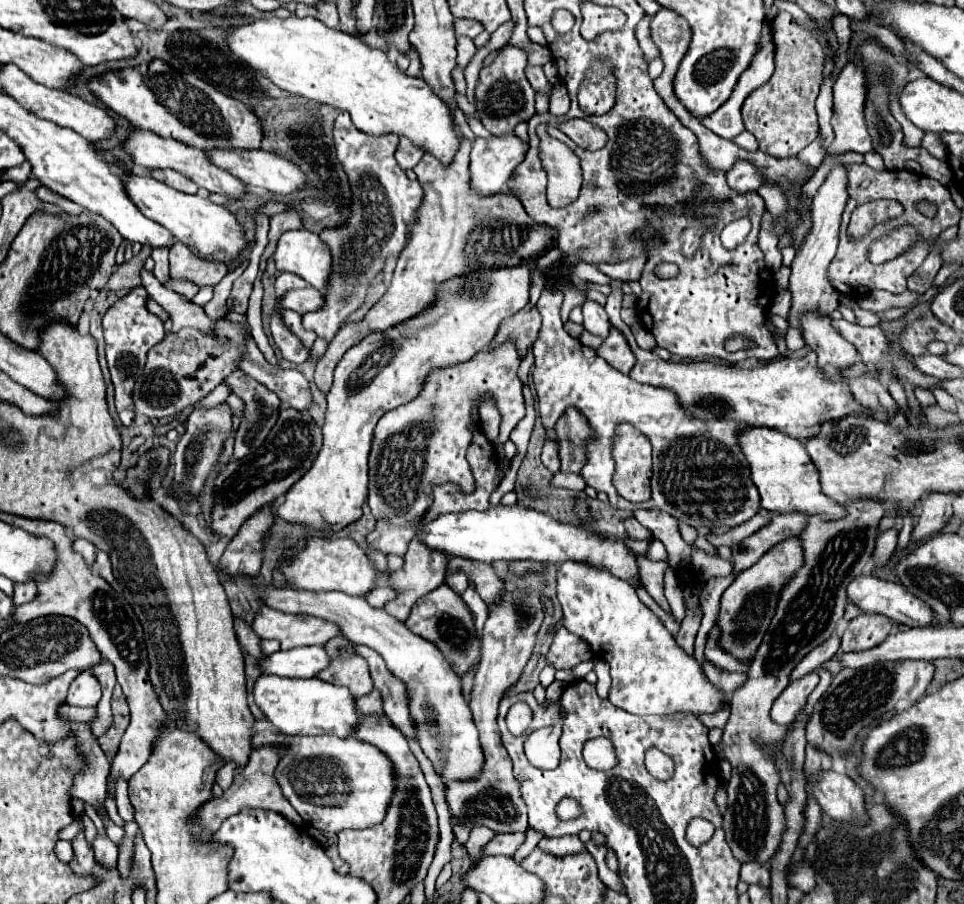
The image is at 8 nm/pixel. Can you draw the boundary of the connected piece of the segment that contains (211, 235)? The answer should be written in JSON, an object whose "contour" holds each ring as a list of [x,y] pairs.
{"contour":[[[129,174],[125,178],[125,190],[129,198],[133,198],[135,206],[151,220],[165,226],[179,242],[189,246],[199,258],[203,260],[217,260],[223,264],[231,264],[239,258],[239,254],[247,248],[245,230],[237,222],[237,218],[225,208],[209,198],[201,196],[189,196],[179,190],[173,190],[169,186],[163,186],[161,182],[153,180],[151,176],[137,176]]]}

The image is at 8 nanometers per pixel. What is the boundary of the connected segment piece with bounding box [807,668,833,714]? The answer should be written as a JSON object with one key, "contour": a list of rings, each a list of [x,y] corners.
{"contour":[[[819,668],[817,673],[819,674],[820,681],[807,700],[807,714],[811,714],[811,710],[814,708],[813,705],[825,694],[825,690],[829,688],[833,680],[831,673],[825,668]]]}

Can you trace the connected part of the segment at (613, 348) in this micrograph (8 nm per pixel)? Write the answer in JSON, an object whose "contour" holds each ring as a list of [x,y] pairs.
{"contour":[[[611,328],[609,338],[595,350],[595,354],[601,356],[609,366],[613,366],[615,370],[619,370],[623,374],[629,374],[629,370],[635,364],[635,356],[631,354],[631,348],[627,346],[627,340],[615,328]]]}

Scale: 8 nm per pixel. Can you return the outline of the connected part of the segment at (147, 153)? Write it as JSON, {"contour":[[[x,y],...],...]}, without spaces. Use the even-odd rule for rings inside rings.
{"contour":[[[135,130],[131,134],[131,138],[125,142],[125,150],[133,156],[135,164],[141,164],[141,166],[147,166],[147,168],[171,168],[171,170],[183,174],[185,178],[193,180],[199,188],[205,188],[211,194],[217,192],[217,194],[225,194],[225,196],[235,198],[235,200],[241,200],[247,194],[247,184],[245,182],[237,180],[227,170],[215,166],[203,150],[191,148],[191,146],[179,142],[179,140],[161,138],[153,132],[145,132],[145,130]]]}

